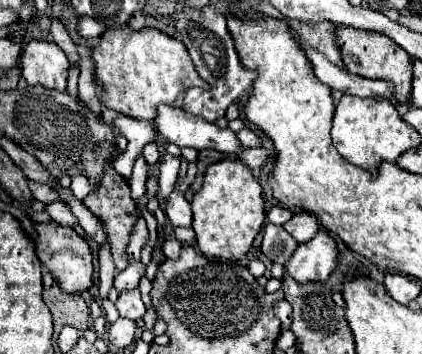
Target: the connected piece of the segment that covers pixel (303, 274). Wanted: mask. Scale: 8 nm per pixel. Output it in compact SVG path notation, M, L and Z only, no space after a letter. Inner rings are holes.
M320 229L310 241L300 243L284 269L296 281L326 281L338 263L336 239Z

